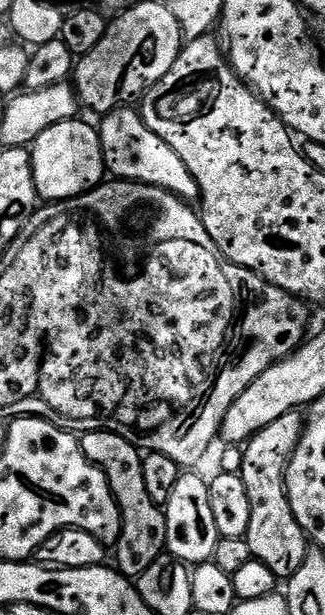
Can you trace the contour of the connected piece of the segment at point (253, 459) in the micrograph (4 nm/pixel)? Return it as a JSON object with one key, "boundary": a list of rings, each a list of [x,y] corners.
{"boundary":[[[294,411],[267,423],[263,431],[249,438],[241,454],[241,478],[247,487],[247,500],[251,503],[251,523],[244,540],[252,560],[267,563],[278,579],[288,579],[299,571],[307,552],[307,538],[291,511],[291,503],[285,494],[285,472],[291,455],[301,438],[303,417]]]}

